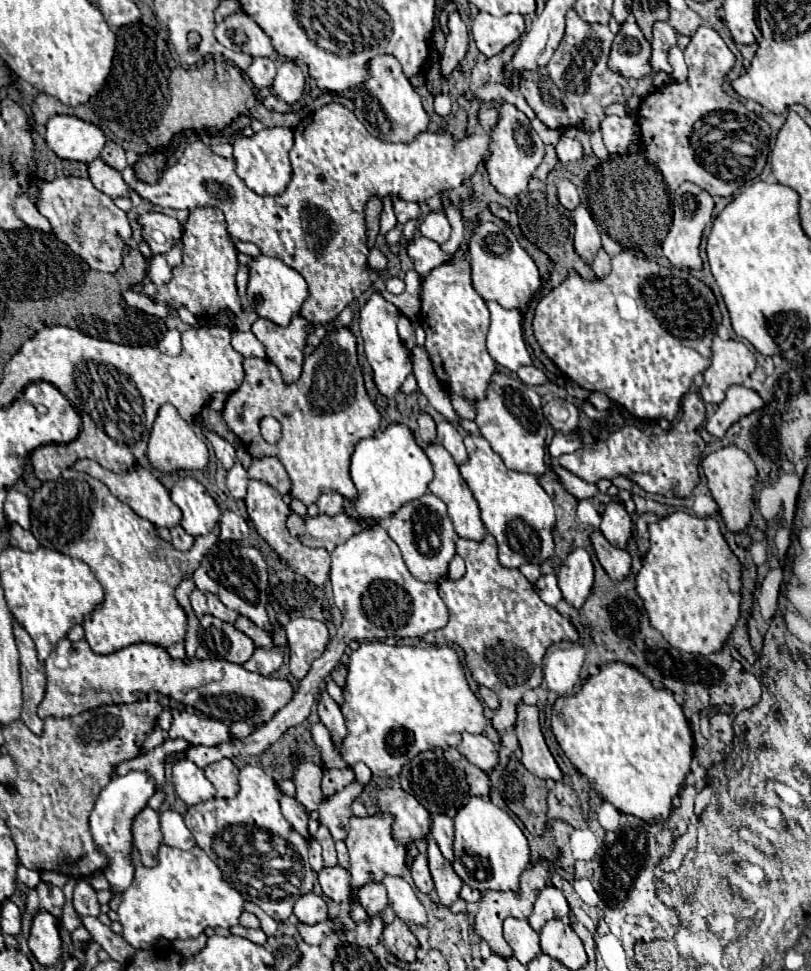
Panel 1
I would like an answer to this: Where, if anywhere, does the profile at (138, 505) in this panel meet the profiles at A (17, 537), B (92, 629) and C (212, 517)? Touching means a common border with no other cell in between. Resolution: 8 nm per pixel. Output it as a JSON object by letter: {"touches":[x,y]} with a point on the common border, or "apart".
{"A":"apart","B":{"touches":[116,496]},"C":{"touches":[176,505]}}

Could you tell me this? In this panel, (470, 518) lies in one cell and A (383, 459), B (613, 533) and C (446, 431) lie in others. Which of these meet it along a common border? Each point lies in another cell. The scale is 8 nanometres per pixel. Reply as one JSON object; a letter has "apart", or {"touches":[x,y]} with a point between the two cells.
{"A":{"touches":[431,466]},"B":"apart","C":{"touches":[447,451]}}

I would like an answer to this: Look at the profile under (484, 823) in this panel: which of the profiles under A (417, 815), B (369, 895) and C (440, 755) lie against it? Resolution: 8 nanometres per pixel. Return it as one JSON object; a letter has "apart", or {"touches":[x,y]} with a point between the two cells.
{"A":"apart","B":"apart","C":{"touches":[467,801]}}

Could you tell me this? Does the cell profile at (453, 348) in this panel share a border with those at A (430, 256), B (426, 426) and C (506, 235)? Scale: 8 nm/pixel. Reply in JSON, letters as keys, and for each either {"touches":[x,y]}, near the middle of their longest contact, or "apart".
{"A":{"touches":[437,267]},"B":"apart","C":{"touches":[471,280]}}

